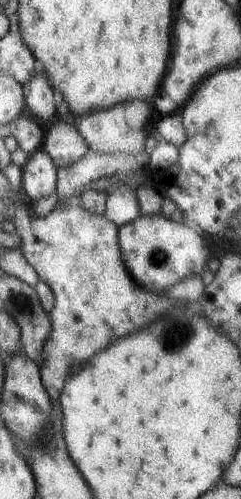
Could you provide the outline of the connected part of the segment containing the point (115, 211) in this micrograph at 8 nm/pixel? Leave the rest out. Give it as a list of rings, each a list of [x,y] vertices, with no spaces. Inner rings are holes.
[[[117,187],[113,189],[113,193],[106,195],[105,217],[115,223],[117,227],[131,223],[141,215],[141,207],[139,207],[136,190],[132,187]]]

